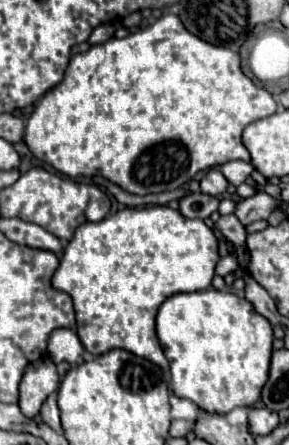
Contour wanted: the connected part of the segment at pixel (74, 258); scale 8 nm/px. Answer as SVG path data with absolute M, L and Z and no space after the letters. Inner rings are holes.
M170 206L124 208L100 222L86 222L76 228L74 238L64 248L60 266L52 276L52 284L60 292L72 296L76 312L76 332L82 340L82 346L90 354L98 356L112 348L122 348L166 370L168 360L162 354L154 330L156 312L160 304L172 294L206 290L214 278L214 266L218 258L218 240L202 220L184 218Z

